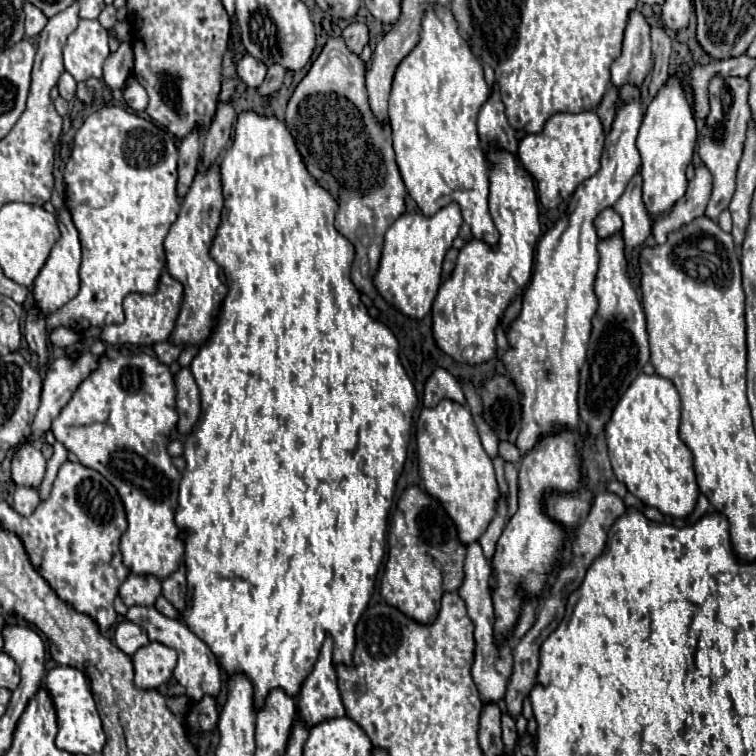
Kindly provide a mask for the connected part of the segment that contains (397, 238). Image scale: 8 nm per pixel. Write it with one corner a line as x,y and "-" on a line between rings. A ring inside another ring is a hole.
448,203
434,215
426,217
420,211
406,211
400,215
392,227
386,231
384,249
378,273
374,275
374,285
380,295
398,307
404,315
422,319
438,293
440,285
440,269
444,261
444,251
452,247
454,237
462,227
462,215
458,203

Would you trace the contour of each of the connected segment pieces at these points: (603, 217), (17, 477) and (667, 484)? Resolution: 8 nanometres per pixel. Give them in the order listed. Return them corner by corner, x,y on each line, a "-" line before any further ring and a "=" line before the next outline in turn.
604,209
596,219
594,219
594,227
598,231
598,237
604,239
612,233
618,233
622,227
622,219
618,217
618,213
614,209
=
26,443
18,449
12,457
12,481
24,487
40,487
46,473
46,459
44,455
=
640,373
612,409
612,417
606,423
606,443
614,475
628,487
632,495
636,495
642,503
656,507
664,515
686,517
688,513
692,513
700,491
694,477
692,453
678,435
678,423
680,423
680,397
674,383
656,373
654,375

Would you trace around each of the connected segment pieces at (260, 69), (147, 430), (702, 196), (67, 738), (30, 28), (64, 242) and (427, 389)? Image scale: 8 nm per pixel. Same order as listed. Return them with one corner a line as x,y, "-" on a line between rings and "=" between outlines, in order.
244,51
242,59
238,61
238,77
248,85
248,87
260,87
264,77
266,77
266,65
258,59
254,59
248,51
=
108,347
100,357
98,357
98,367
78,385
76,393
72,395
70,403
62,409
62,413
52,421
52,433
56,437
56,441
60,441
68,451
72,451
78,461
84,465
84,467
90,467
98,473
102,473
120,493
122,497
122,503
124,503
124,509
126,509
126,515
128,515
128,529
126,533
122,535
122,541
120,541
120,553
122,553
122,563
128,567
130,573
134,575
152,575
156,577
158,581
170,577
174,571
178,571
178,567
182,565
182,555
184,555
184,545
182,545
182,539
178,537
178,527
174,523
174,513
176,513
176,507
178,507
178,483
180,483
180,473
178,469
174,467
170,455
166,453
166,445
168,445
168,435
170,431
174,429
174,425
178,423
178,413
174,409
174,401
176,401
176,389
174,389
174,379
172,379
172,373
168,369
168,365
160,363
156,357
150,357
146,353
138,353
138,355
122,355
118,349
114,347
=
706,165
696,169
696,175
692,181
688,181
688,189
684,197
674,205
672,213
656,221
654,225
654,239
656,243
666,241
666,235
674,229
680,229
686,225
686,221
692,221
694,217
704,215
704,209
708,205
712,193
712,173
708,171
=
54,667
46,673
46,689
52,695
54,705
56,705
56,713
58,713
56,747
64,749
72,755
100,753
106,743
106,737
102,731
102,719
98,715
86,675
76,667
=
24,3
24,13
26,13
26,37
38,37
38,33
44,29
48,17
32,3
=
68,209
60,211
58,227
60,227
62,237
58,239
58,243
50,251
50,257
44,263
44,267
38,273
38,277
34,279
34,287
32,287
34,303
36,303
36,309
40,309
42,317
48,317
56,309
60,309
64,303
68,303
78,293
78,287
80,287
80,277
78,277
78,269
80,269
80,241
78,241
78,231
76,231
76,227
72,223
72,217
70,217
=
438,367
438,369
434,369
434,373
428,377
428,381
424,385
424,405
434,407
444,397
448,397
456,403
462,403
462,405
466,403
460,383
446,369

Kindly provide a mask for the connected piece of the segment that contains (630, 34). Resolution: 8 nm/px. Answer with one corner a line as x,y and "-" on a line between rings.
634,9
630,11
624,31
622,55
612,63
612,85
622,87
626,83
642,85
652,67
650,55
650,25
646,17

